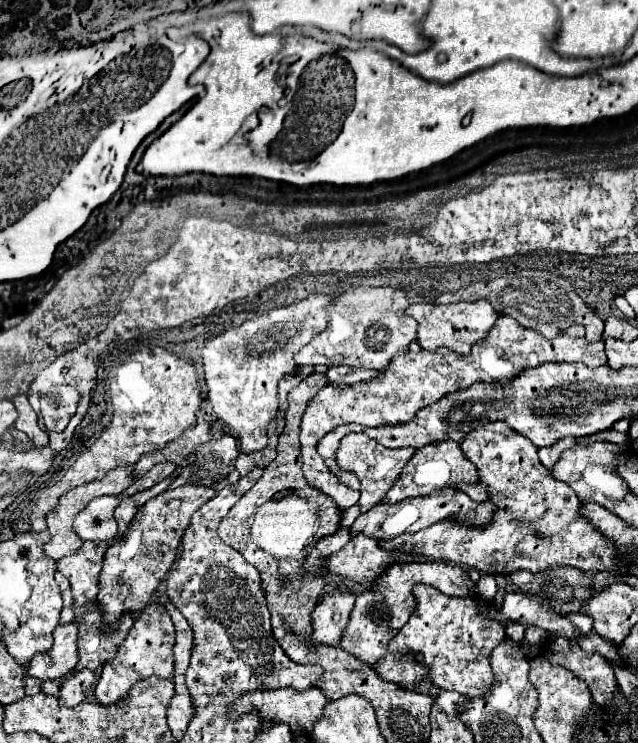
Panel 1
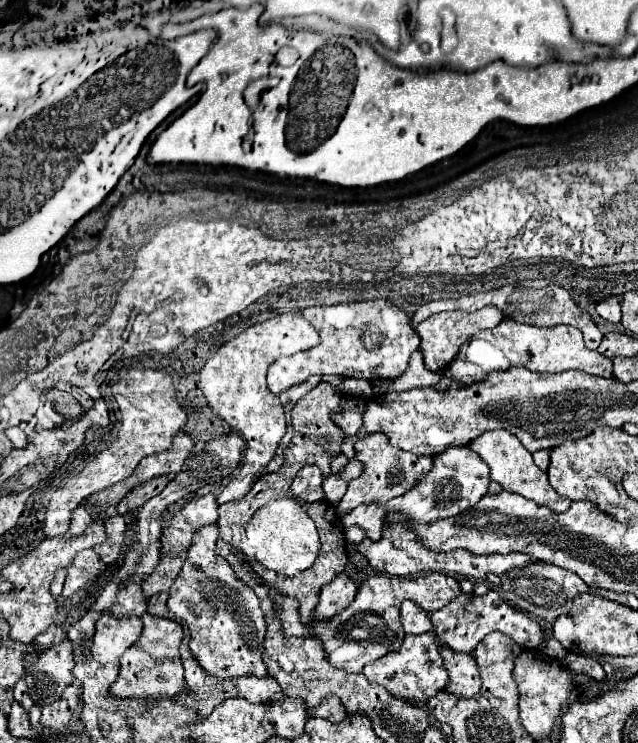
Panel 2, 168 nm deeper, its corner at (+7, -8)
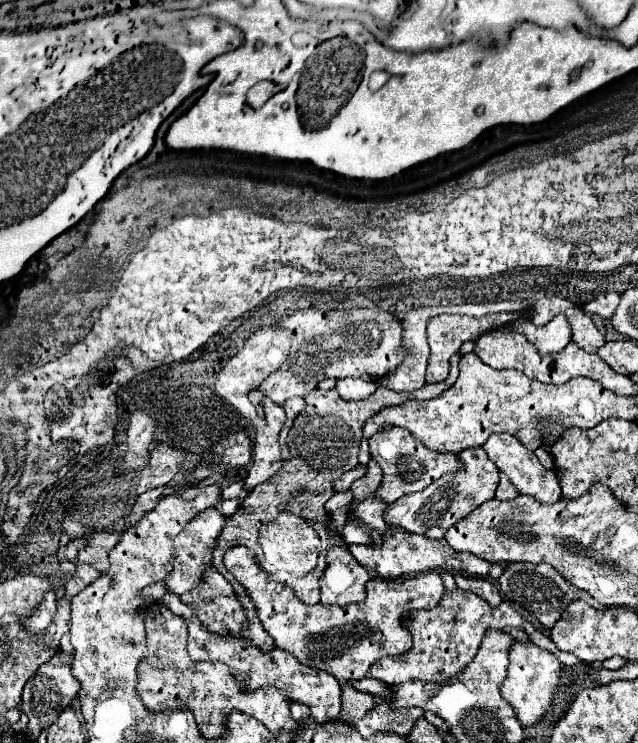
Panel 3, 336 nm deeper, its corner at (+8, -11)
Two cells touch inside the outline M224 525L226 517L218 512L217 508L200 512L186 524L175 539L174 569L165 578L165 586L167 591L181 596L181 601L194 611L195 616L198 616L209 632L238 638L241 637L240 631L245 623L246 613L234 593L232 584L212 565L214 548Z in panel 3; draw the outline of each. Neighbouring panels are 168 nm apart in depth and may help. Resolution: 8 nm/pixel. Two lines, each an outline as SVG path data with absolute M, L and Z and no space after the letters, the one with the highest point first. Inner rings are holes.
M208 508L205 512L200 512L186 524L186 527L175 539L176 558L173 564L174 569L165 578L167 591L181 596L201 584L206 567L212 565L214 548L218 542L218 537L221 536L224 525L226 525L226 517L218 512L217 508Z
M210 565L210 567L206 567L201 584L198 584L198 587L194 587L193 590L185 592L180 599L194 611L195 616L198 616L209 632L238 638L241 637L240 631L245 623L246 613L232 587L224 575L220 574L214 565Z

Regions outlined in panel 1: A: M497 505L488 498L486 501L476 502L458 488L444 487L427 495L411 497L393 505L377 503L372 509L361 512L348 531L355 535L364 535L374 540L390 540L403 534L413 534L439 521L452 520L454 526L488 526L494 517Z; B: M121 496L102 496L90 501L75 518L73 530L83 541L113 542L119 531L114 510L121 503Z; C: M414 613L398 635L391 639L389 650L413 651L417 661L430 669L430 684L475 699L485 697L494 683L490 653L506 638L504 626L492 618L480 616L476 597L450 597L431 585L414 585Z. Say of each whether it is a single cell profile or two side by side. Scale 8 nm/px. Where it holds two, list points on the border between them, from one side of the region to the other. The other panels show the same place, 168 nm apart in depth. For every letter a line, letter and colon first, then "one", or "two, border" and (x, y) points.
A: one
B: one
C: one

